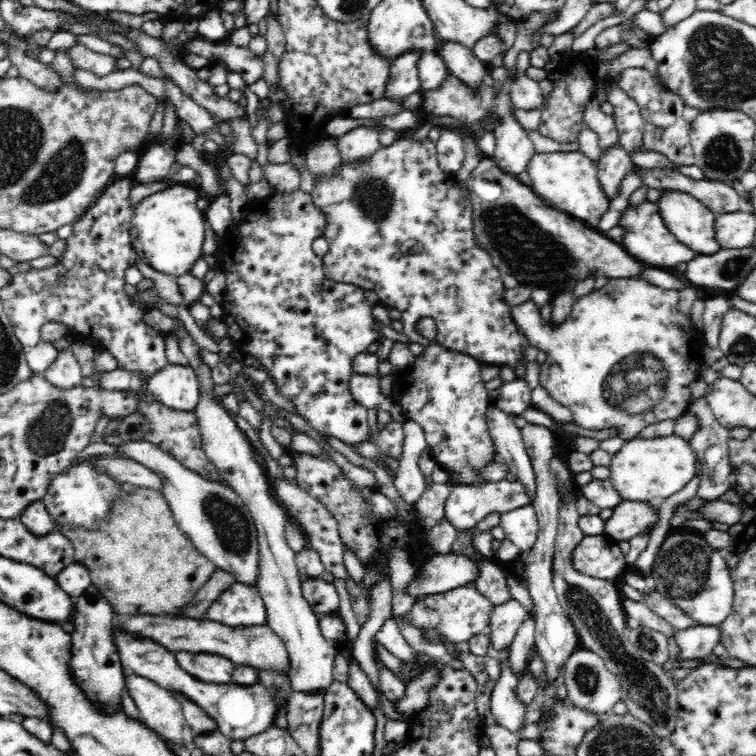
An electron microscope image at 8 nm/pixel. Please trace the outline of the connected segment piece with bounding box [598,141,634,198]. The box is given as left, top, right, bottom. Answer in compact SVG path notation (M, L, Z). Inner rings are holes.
M618 141L604 150L598 162L598 179L610 198L615 198L616 188L620 186L622 178L628 174L630 166L634 165L628 154L629 152Z

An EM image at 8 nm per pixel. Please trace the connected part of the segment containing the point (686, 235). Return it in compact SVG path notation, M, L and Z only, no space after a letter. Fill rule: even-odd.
M660 190L660 197L655 202L666 228L684 245L699 254L712 254L721 246L715 239L717 213L712 212L700 199L680 190Z

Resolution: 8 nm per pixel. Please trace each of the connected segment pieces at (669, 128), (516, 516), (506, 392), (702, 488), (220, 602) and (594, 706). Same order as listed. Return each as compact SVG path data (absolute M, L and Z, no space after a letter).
M626 68L617 76L620 76L621 82L618 82L618 85L628 91L640 105L643 118L642 145L644 145L644 152L666 156L670 162L676 165L690 166L694 164L695 156L689 137L691 124L684 119L684 101L677 94L667 91L656 81L652 71L648 69Z
M532 504L502 514L500 526L504 529L506 539L510 539L522 552L534 546L540 528Z
M517 377L490 390L489 405L496 406L510 415L521 415L524 408L533 406L530 392L525 380Z
M705 396L694 400L689 407L691 416L698 418L700 424L698 432L688 440L692 451L696 453L697 460L700 462L702 472L696 497L705 501L718 499L734 489L732 470L729 465L729 448L727 447L728 431L718 423Z
M238 581L220 593L203 619L234 629L267 625L265 604L256 585Z
M583 647L574 650L569 656L565 676L564 683L567 684L568 700L586 710L608 714L612 712L612 706L622 700L620 679L606 668L602 657L595 652Z

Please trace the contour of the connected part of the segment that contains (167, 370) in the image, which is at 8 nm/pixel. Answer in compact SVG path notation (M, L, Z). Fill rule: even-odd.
M166 364L148 379L145 388L173 410L193 411L200 400L200 384L196 374L184 364Z

